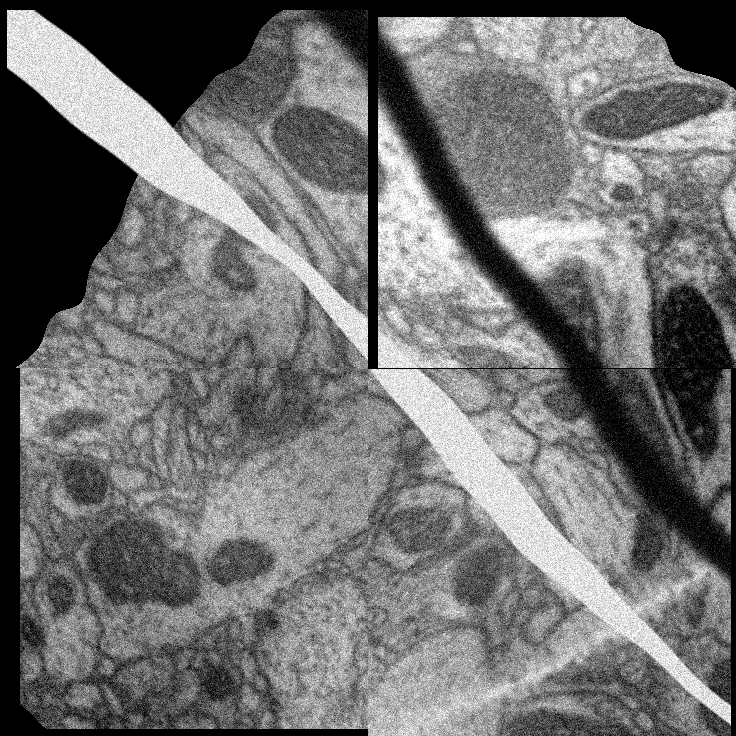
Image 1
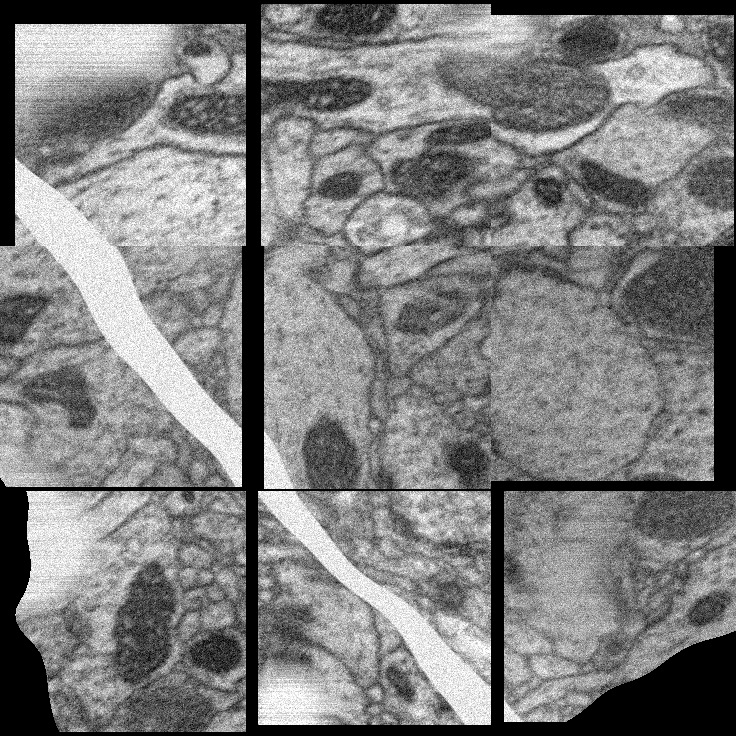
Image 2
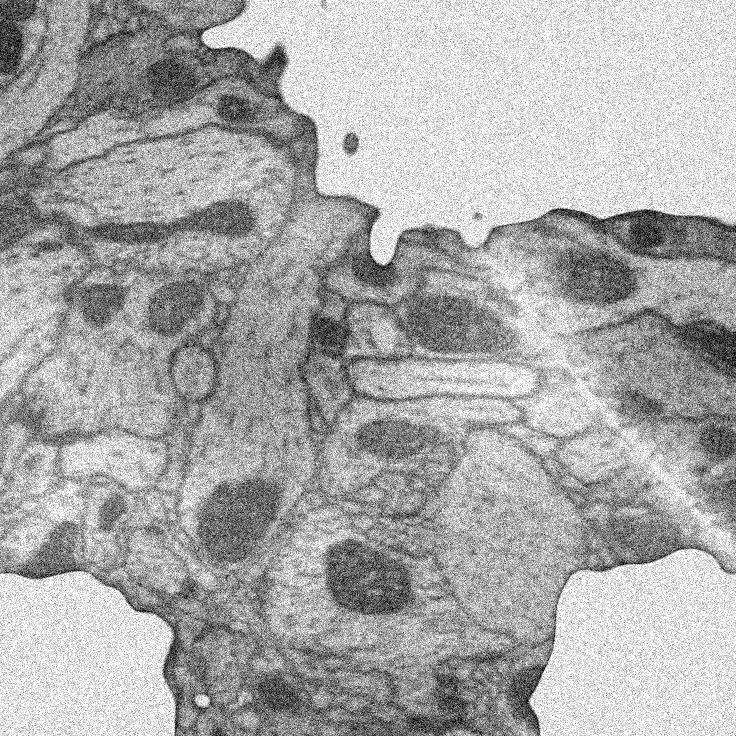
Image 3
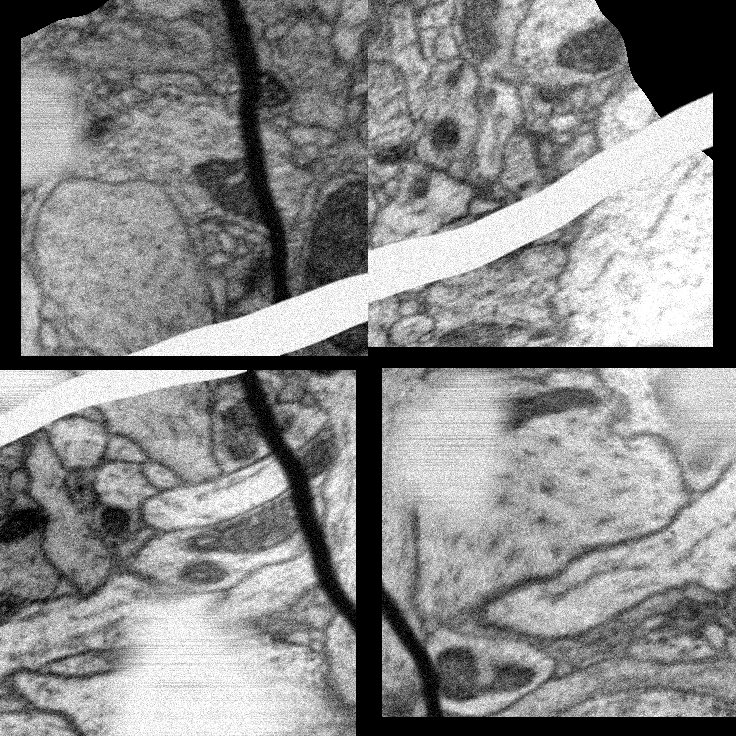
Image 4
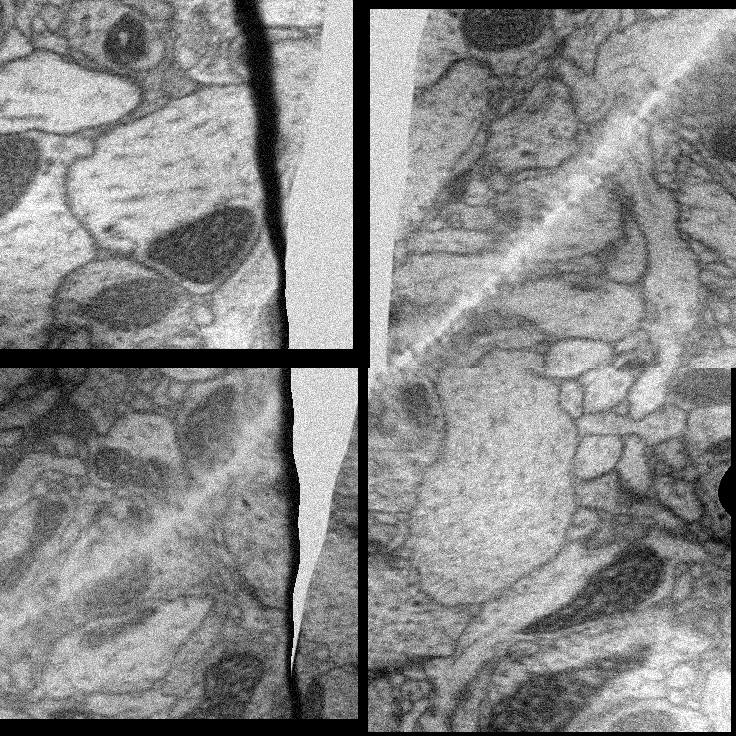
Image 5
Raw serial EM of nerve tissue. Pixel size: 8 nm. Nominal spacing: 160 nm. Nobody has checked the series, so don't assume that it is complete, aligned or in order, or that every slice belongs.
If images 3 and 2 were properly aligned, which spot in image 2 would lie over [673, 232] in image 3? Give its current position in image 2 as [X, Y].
[609, 35]

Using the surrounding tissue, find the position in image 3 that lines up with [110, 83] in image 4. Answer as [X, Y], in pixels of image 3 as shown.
[465, 694]

